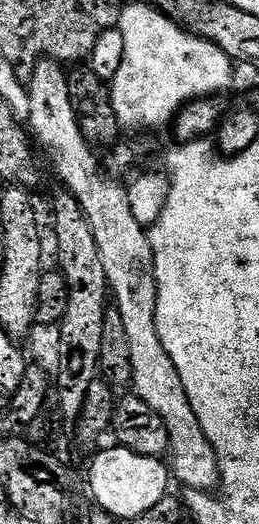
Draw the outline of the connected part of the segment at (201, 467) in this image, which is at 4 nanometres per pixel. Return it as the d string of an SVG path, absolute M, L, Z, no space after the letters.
M43 58L40 60L38 64L33 67L32 76L28 77L27 87L29 90L29 97L31 98L31 114L29 115L27 124L31 129L32 135L35 137L37 135L37 140L41 143L42 148L49 154L50 158L53 159L53 168L57 171L57 176L62 180L64 187L74 196L75 199L78 200L79 206L82 207L83 214L87 222L90 223L90 228L94 232L95 242L98 245L99 249L99 258L102 259L102 265L104 273L107 274L109 286L111 289L111 294L114 300L115 305L121 312L121 317L123 317L123 321L125 323L125 329L128 335L129 347L131 351L131 368L132 368L132 391L134 395L138 396L141 401L147 403L147 406L150 406L151 410L160 416L160 420L163 422L165 426L167 426L167 434L169 435L169 450L167 453L168 459L171 461L171 476L174 481L177 480L181 484L186 484L189 488L198 488L196 491L201 494L208 493L209 488L216 489L221 482L221 471L219 470L219 462L217 461L217 455L215 454L215 450L211 446L211 442L207 438L207 434L203 434L203 426L199 426L199 418L195 418L195 410L191 410L191 402L187 398L187 390L183 390L183 378L179 378L179 370L175 366L175 362L171 362L171 356L167 354L166 350L163 349L162 340L159 338L157 323L155 322L155 310L157 309L158 302L158 288L157 288L157 279L154 278L154 254L151 250L150 242L149 242L149 234L147 228L143 225L140 225L139 222L135 220L133 214L131 214L131 207L128 201L128 190L124 183L120 179L114 178L112 175L107 174L106 169L103 167L102 161L97 156L98 153L95 151L93 145L88 144L87 141L83 138L83 134L79 130L79 122L75 118L75 110L71 106L71 98L69 97L69 77L67 75L66 69L64 68L58 61L51 60L48 58Z

